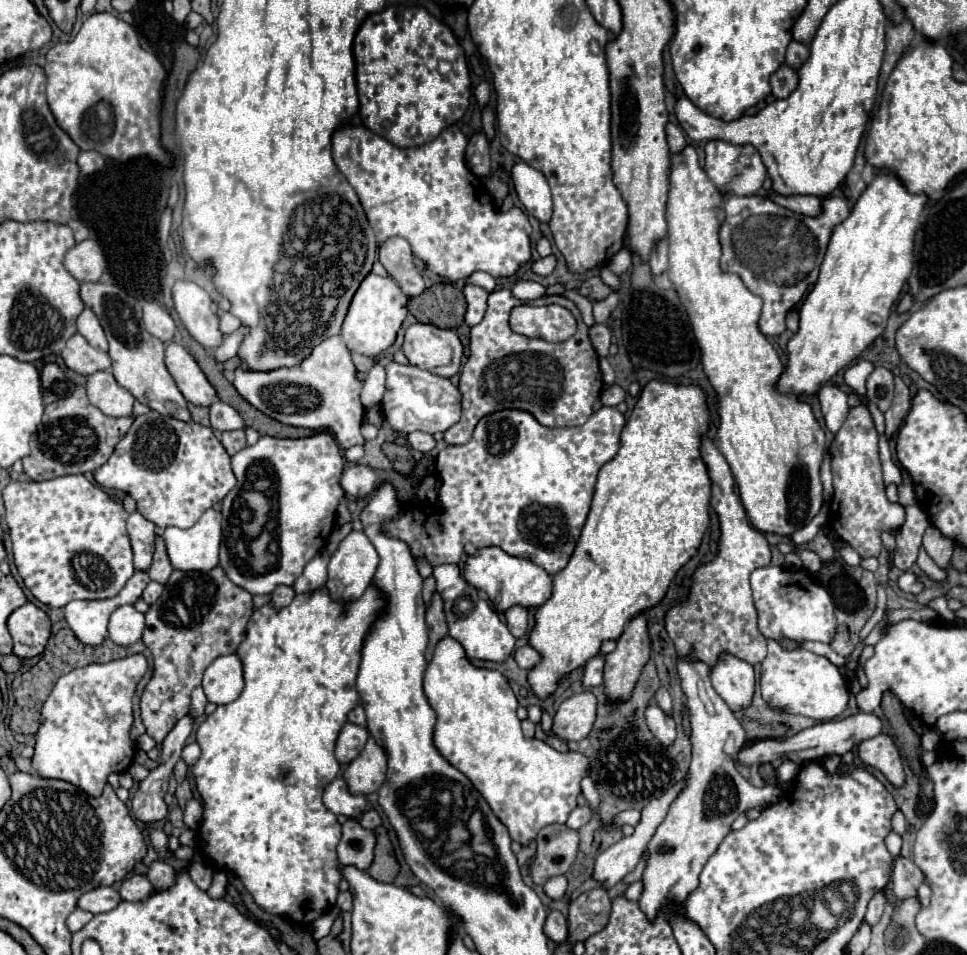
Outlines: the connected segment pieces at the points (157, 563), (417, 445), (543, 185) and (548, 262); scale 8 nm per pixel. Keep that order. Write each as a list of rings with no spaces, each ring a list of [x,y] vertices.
[[[157,536],[157,538],[155,538],[153,562],[151,562],[147,574],[149,574],[151,580],[155,580],[155,582],[159,582],[159,584],[165,584],[165,582],[169,580],[171,572],[173,572],[173,566],[169,564],[169,558],[167,558],[167,552],[165,552],[165,544],[163,544],[161,536]]]
[[[411,432],[409,434],[409,444],[413,450],[419,450],[419,452],[431,452],[435,448],[435,438],[427,432]]]
[[[525,162],[515,164],[511,176],[526,213],[547,224],[553,214],[553,204],[545,176],[535,168],[529,168]]]
[[[547,256],[547,258],[541,258],[537,262],[533,262],[533,272],[539,274],[539,276],[549,276],[555,268],[555,258],[553,256]]]

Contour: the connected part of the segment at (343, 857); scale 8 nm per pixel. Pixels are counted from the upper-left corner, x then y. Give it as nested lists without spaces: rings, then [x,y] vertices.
[[[347,820],[343,824],[343,836],[337,846],[341,866],[355,866],[359,870],[367,870],[373,862],[375,848],[375,832],[363,828],[357,820]]]

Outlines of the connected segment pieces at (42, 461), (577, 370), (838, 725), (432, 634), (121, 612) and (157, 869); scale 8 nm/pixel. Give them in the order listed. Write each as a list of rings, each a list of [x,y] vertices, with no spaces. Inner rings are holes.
[[[79,386],[69,398],[45,406],[43,422],[31,438],[31,456],[23,458],[25,474],[33,480],[51,480],[67,474],[87,474],[101,468],[113,454],[115,444],[127,434],[133,416],[111,418],[89,404],[85,388]]]
[[[497,290],[489,294],[489,306],[485,318],[471,328],[471,356],[463,366],[459,392],[463,396],[463,416],[461,420],[445,432],[449,444],[465,444],[477,422],[499,410],[523,410],[529,412],[541,426],[561,428],[561,426],[581,426],[591,416],[591,404],[599,398],[603,390],[603,380],[599,372],[599,358],[589,340],[589,328],[581,320],[577,306],[563,296],[545,296],[537,300],[543,304],[559,304],[567,308],[579,328],[575,336],[565,342],[545,342],[515,334],[509,328],[509,314],[521,302],[513,298],[511,290]]]
[[[859,712],[859,714],[853,714],[845,720],[839,720],[839,722],[821,722],[817,726],[811,726],[791,738],[785,738],[785,740],[759,740],[757,744],[749,744],[745,746],[737,760],[745,766],[751,766],[751,764],[763,764],[763,762],[773,762],[777,758],[789,758],[791,762],[803,766],[807,762],[821,762],[825,760],[827,756],[843,756],[845,752],[853,750],[861,740],[867,740],[867,738],[873,738],[881,732],[881,718],[875,716],[875,714],[865,714],[865,712]]]
[[[433,592],[431,604],[427,608],[427,632],[429,632],[429,646],[427,646],[425,658],[431,660],[435,644],[441,638],[445,638],[445,634],[447,634],[447,622],[445,622],[445,612],[443,612],[443,598],[439,596],[439,592]]]
[[[119,606],[109,618],[109,638],[119,646],[129,646],[141,640],[145,616],[133,606]]]
[[[155,860],[151,866],[149,866],[149,872],[147,872],[147,878],[149,882],[153,884],[153,888],[157,890],[163,890],[163,888],[169,888],[175,880],[175,870],[163,862],[163,860]]]

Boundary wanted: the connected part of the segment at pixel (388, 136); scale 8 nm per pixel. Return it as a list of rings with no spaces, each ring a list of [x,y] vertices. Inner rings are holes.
[[[391,6],[367,16],[355,36],[353,52],[359,116],[377,136],[401,148],[421,146],[467,112],[471,80],[465,52],[451,28],[425,8]],[[441,60],[453,64],[445,76],[437,72],[437,62]]]

